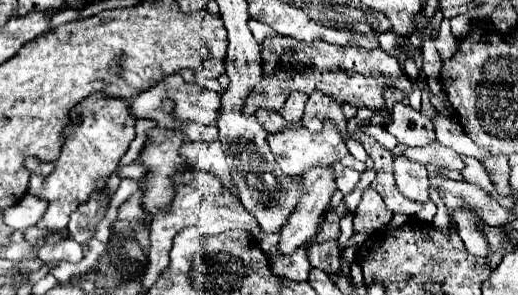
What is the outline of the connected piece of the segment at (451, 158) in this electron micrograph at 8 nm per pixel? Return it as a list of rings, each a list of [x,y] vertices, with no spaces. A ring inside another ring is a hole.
[[[437,141],[429,143],[429,145],[425,145],[425,147],[409,147],[409,149],[405,151],[405,157],[413,159],[413,161],[419,161],[419,163],[423,163],[423,165],[433,163],[433,165],[439,165],[439,167],[445,167],[445,169],[463,171],[461,155],[455,153],[455,151],[449,149],[449,147],[439,145]]]

